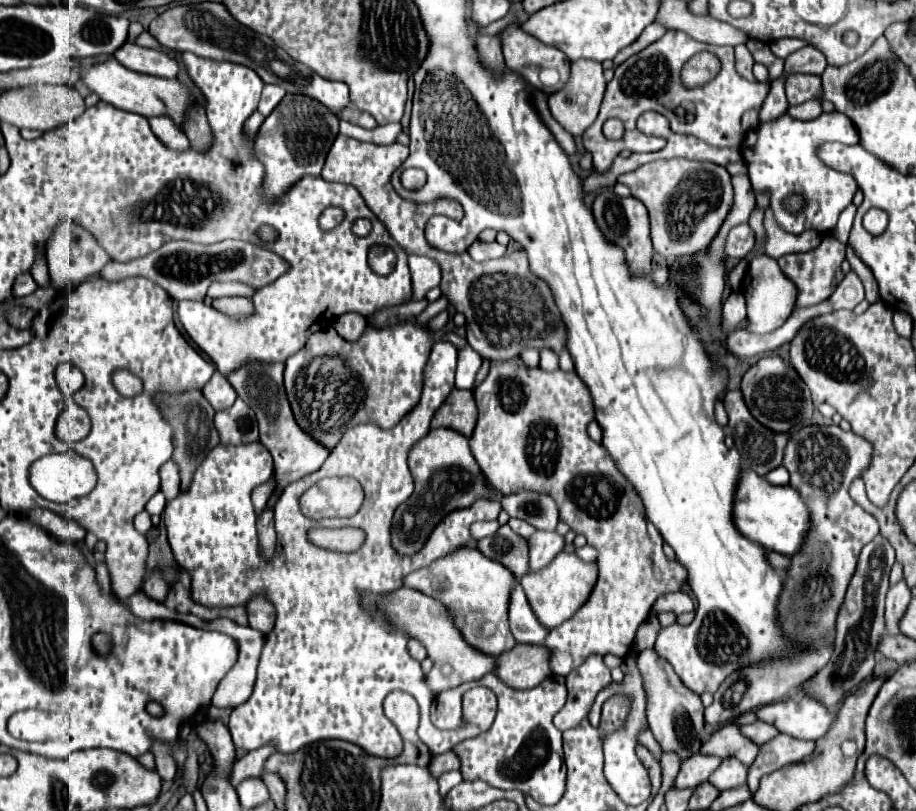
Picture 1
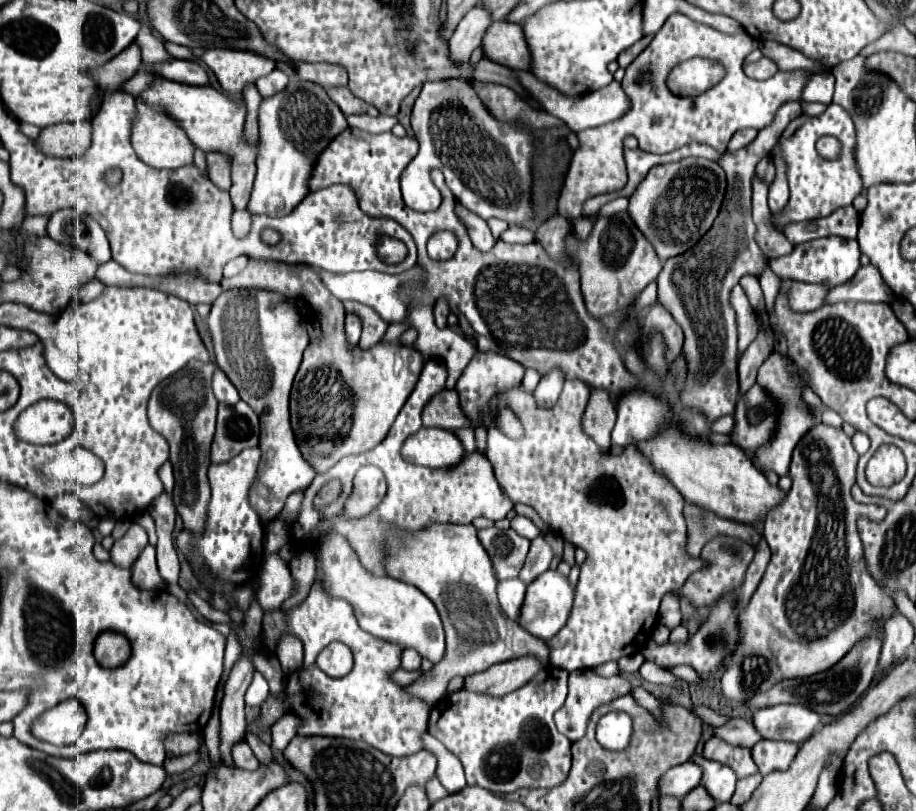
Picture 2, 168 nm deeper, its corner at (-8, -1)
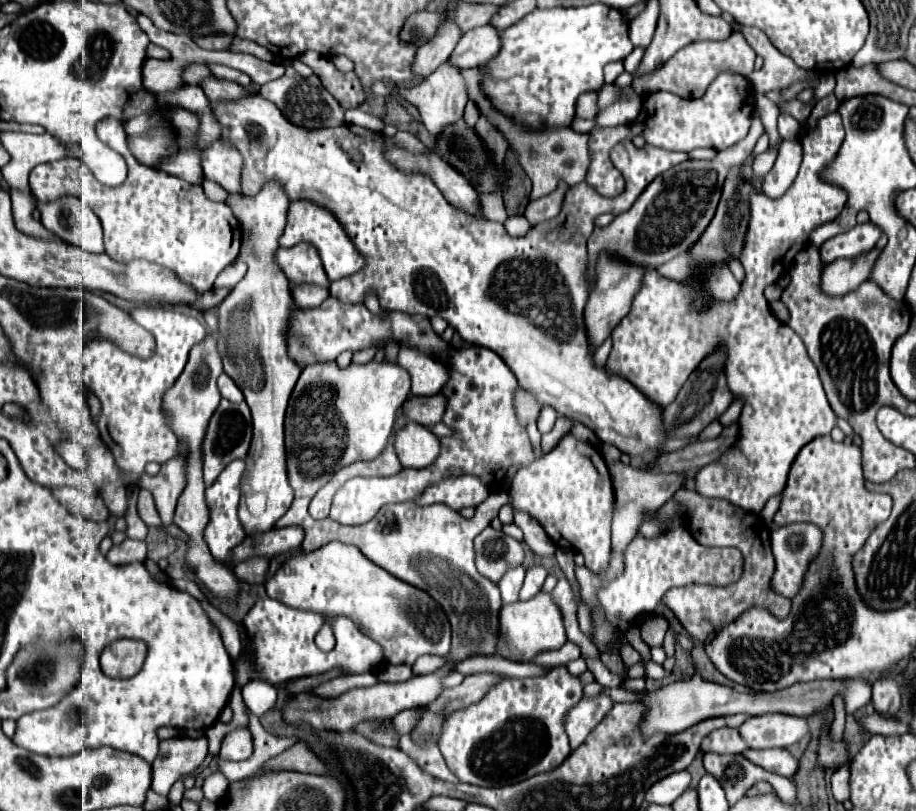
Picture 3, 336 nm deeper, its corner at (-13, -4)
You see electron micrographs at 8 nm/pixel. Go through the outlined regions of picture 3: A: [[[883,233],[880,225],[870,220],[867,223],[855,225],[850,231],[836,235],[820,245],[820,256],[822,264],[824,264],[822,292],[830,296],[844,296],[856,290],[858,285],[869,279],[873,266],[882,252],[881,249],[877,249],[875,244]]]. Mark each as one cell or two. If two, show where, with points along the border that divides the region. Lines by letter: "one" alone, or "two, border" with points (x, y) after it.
A: two, border (875, 247), (852, 257), (837, 258), (824, 266)

